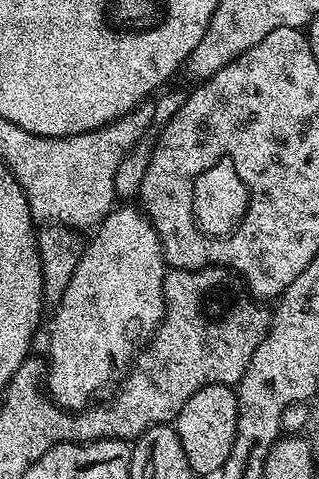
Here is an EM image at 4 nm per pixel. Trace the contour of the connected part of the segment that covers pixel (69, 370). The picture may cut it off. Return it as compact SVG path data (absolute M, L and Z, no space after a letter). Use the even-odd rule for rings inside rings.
M117 206L96 225L93 234L84 245L71 280L67 282L67 290L63 290L60 300L56 301L53 325L49 328L49 356L43 384L49 399L70 412L90 407L91 402L100 397L97 395L112 382L117 360L122 360L125 366L132 365L137 353L148 345L165 317L163 282L167 265L161 233L154 228L153 221L140 207Z

